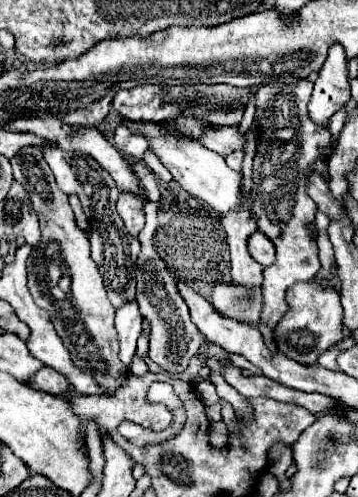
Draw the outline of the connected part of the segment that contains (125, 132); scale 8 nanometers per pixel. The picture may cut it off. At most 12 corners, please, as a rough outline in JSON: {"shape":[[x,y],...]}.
{"shape":[[119,122],[115,148],[127,156],[143,158],[149,142]]}

